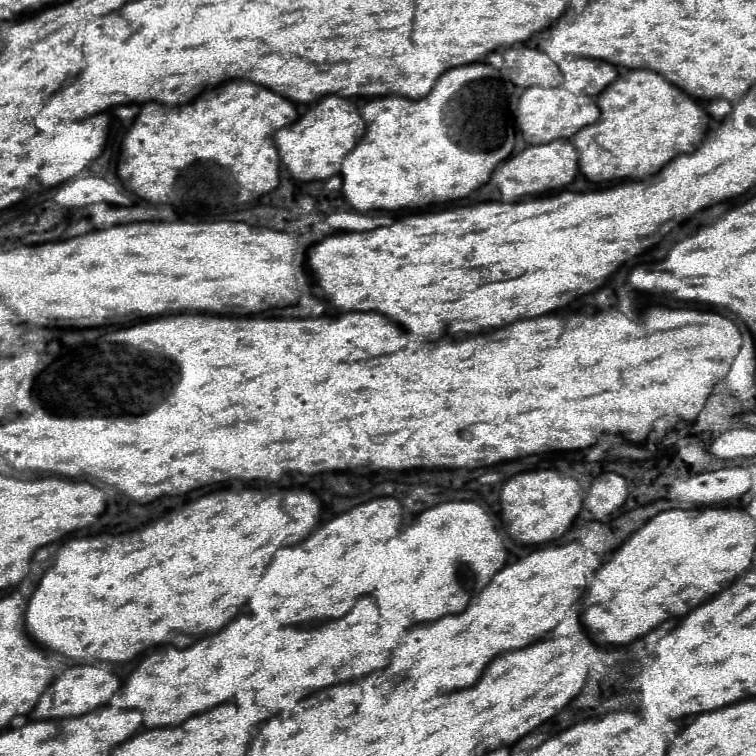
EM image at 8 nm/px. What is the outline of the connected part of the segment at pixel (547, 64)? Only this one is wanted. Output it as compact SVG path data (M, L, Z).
M517 44L507 48L503 56L505 56L505 64L501 68L503 76L521 88L533 84L559 86L563 82L561 68L543 50Z

